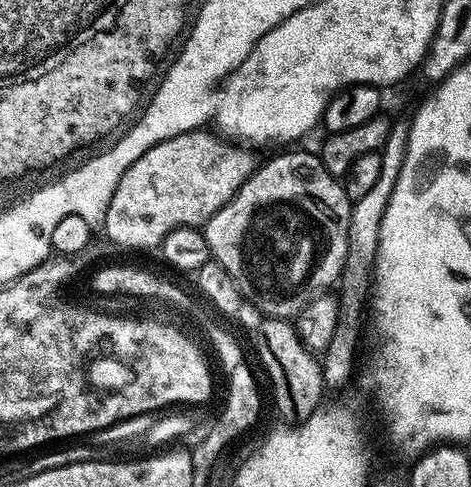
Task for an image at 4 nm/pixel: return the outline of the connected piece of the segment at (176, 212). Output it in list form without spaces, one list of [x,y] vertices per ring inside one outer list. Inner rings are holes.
[[[206,128],[186,131],[156,143],[124,172],[104,223],[107,236],[116,245],[126,250],[161,247],[168,232],[181,226],[205,227],[209,218],[234,199],[239,188],[254,174],[256,161],[248,151],[208,131]]]

